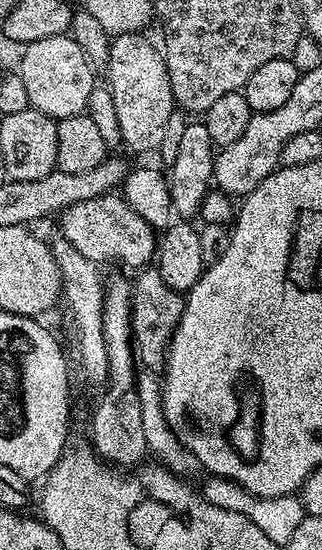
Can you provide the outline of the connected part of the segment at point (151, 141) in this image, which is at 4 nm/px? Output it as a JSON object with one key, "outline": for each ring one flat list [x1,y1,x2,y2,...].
{"outline":[[137,32,118,33,111,41,107,69,122,143,135,152,149,152,166,141,167,121,175,109,166,55,156,43,154,45,145,37]]}

